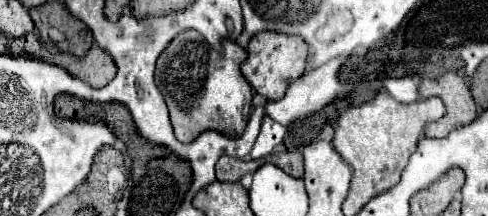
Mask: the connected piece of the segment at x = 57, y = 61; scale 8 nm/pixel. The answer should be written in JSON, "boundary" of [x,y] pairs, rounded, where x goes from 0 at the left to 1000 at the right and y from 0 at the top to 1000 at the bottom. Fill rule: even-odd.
{"boundary":[[[191,208],[182,245],[166,273],[141,255],[141,245],[113,245],[105,255],[100,292],[129,310],[150,356],[174,375],[186,403],[215,403],[240,338],[240,310],[223,245],[215,245],[207,218]]]}

